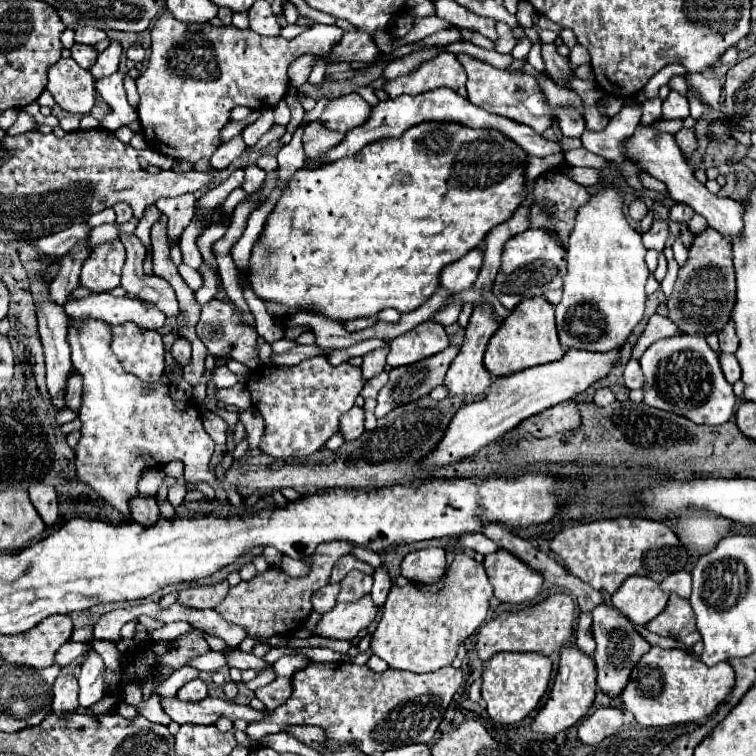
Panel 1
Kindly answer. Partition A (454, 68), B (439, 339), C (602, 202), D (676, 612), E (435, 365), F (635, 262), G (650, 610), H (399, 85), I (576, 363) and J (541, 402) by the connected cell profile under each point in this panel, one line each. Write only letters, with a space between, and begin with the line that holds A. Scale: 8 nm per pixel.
A H
B
C F
D
E
G
I J

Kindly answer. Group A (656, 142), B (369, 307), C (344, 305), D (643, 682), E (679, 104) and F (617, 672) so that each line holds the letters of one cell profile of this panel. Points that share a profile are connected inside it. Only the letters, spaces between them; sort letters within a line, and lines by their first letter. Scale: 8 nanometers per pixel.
A
B C
D
E
F

